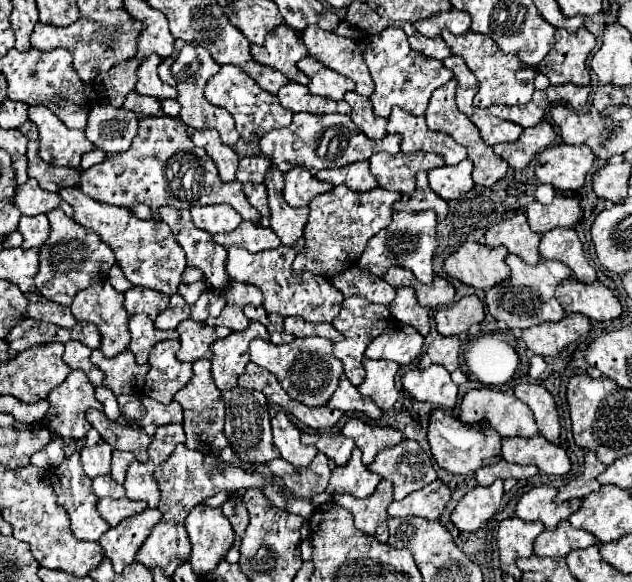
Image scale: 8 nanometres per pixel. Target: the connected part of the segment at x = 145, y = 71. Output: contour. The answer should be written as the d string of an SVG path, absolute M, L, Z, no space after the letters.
M151 54L137 70L137 86L135 86L135 92L139 94L147 94L147 96L153 96L153 98L159 98L159 100L165 100L165 98L177 98L177 90L165 82L161 82L159 74L157 74L157 68L161 64L161 58L157 58L155 54Z

